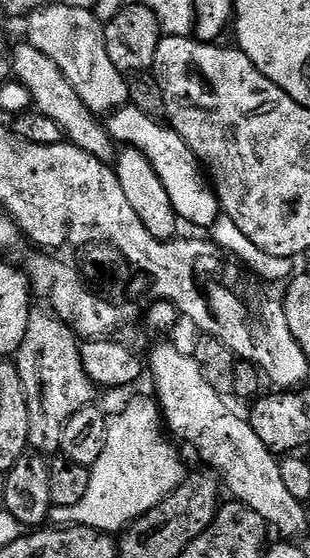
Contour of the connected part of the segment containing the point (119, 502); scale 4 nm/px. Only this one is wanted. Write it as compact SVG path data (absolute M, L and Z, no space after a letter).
M144 395L132 399L116 416L108 419L108 432L106 433L106 445L102 449L102 457L90 468L90 489L86 489L86 497L78 501L73 507L53 507L51 510L51 522L56 525L75 525L78 527L93 527L95 531L105 533L119 533L133 523L138 517L142 517L154 505L158 505L172 491L179 487L186 478L184 463L180 455L164 440L162 429L162 412L155 400Z

